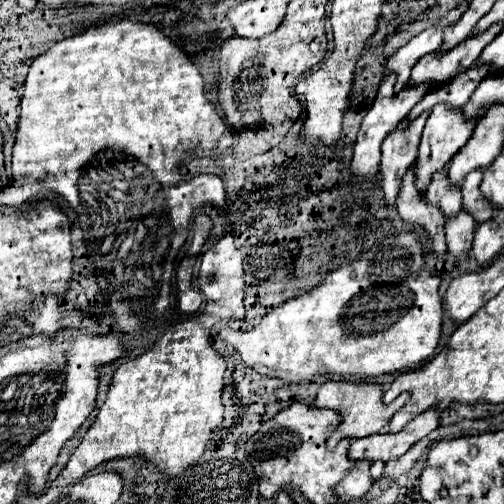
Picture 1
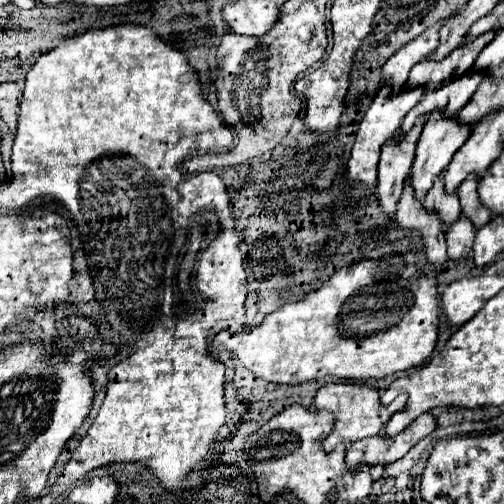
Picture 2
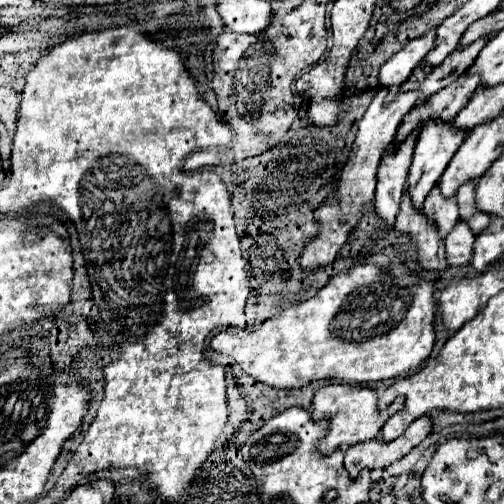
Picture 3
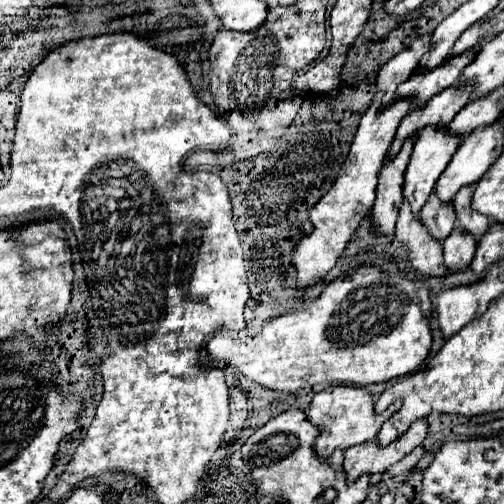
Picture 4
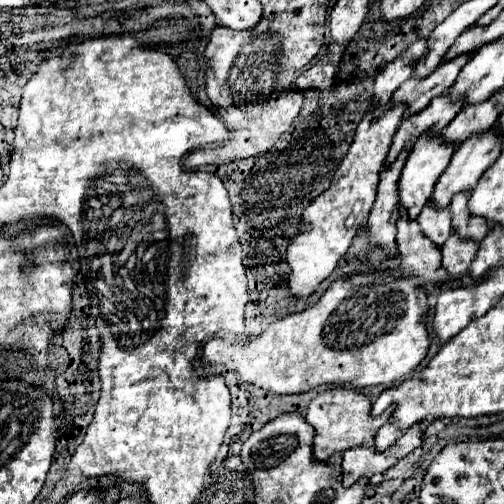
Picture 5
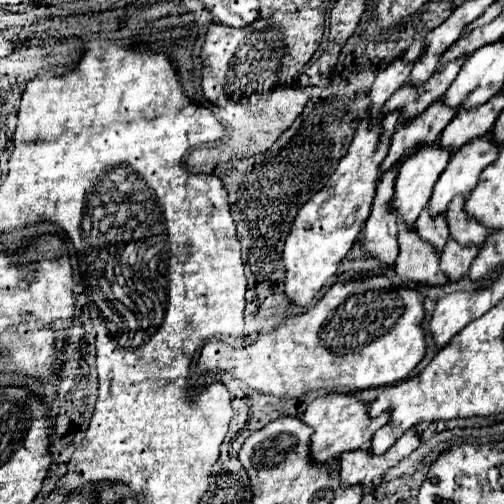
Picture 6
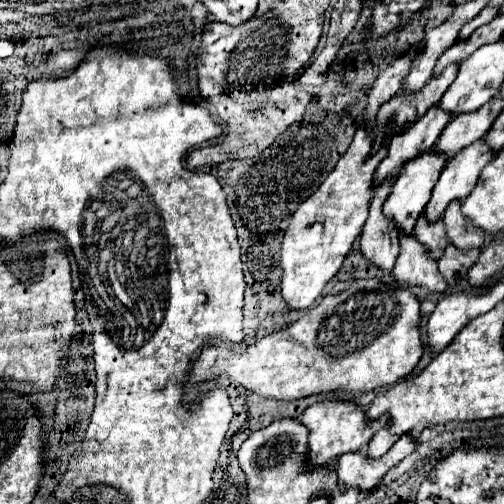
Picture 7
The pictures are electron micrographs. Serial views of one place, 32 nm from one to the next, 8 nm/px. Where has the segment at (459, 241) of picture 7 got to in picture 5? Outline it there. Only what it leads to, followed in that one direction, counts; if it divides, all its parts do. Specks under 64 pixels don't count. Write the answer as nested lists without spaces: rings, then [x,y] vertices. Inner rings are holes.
[[[460,192],[452,198],[448,210],[452,214],[452,230],[456,236],[462,240],[472,240],[472,242],[482,242],[484,236],[488,234],[488,226],[482,220],[476,220],[476,216],[468,216],[468,194]]]

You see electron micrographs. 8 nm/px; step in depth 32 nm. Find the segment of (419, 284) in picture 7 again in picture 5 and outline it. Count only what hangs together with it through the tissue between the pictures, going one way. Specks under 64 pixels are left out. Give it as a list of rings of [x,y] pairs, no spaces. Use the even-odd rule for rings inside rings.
[[[398,220],[398,250],[400,250],[400,272],[404,276],[444,282],[448,278],[446,270],[440,266],[442,254],[438,248],[432,248],[424,236],[420,236],[420,228],[416,228],[416,220]]]

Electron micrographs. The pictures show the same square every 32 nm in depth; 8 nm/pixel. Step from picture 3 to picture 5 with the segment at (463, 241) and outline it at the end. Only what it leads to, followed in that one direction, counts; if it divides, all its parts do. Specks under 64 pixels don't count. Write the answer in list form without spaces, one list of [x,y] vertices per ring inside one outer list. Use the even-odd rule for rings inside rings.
[[[452,234],[448,238],[448,244],[444,244],[444,248],[442,248],[442,268],[450,276],[458,278],[468,270],[468,266],[474,260],[476,252],[478,252],[476,242],[470,242],[470,240],[462,242],[456,234]]]

